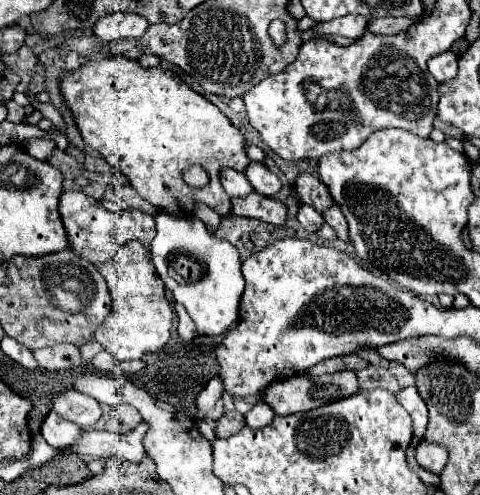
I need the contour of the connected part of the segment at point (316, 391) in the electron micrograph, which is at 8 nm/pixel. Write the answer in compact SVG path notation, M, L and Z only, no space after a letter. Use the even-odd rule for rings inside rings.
M335 372L335 374L323 374L323 376L311 376L311 374L297 374L285 380L275 380L269 384L261 400L273 408L275 414L297 414L297 412L307 412L319 406L325 406L329 402L341 400L345 396L351 396L359 390L357 386L357 376L355 372Z

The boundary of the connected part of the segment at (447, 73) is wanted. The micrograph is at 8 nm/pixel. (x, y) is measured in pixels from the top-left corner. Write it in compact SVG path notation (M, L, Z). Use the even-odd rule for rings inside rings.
M451 50L441 52L441 54L433 56L433 58L427 62L427 68L429 68L429 72L435 76L437 82L451 80L451 78L455 78L455 74L457 74L457 54L451 52Z

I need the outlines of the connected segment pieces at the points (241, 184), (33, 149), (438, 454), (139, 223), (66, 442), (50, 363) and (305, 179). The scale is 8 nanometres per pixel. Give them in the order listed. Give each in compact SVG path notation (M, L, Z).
M221 168L221 184L225 188L225 192L231 196L231 198L241 198L241 196L247 196L253 192L253 188L249 186L249 180L245 178L243 172L235 170L235 168Z
M31 138L25 142L25 150L37 160L45 160L53 148L55 148L55 144L47 138Z
M421 440L421 444L417 446L417 464L433 474L441 474L441 470L447 464L447 450L437 446L437 444L429 444L425 440Z
M63 192L59 198L59 214L63 220L71 250L79 258L83 258L95 266L113 258L117 248L127 244L129 240L141 240L141 244L147 250L151 248L151 240L155 234L155 218L147 212L141 212L141 210L111 212L105 206L101 206L95 198L85 196L83 192Z
M51 410L41 424L41 436L53 448L67 448L75 444L79 434L81 434L81 428L77 428L75 422L69 422L63 416L59 416L55 410Z
M57 344L49 348L41 348L35 352L35 360L39 366L47 370L69 370L81 366L79 348L75 344Z
M303 172L295 178L295 192L301 204L309 204L317 212L323 212L333 204L333 198L327 192L327 186L309 172Z

